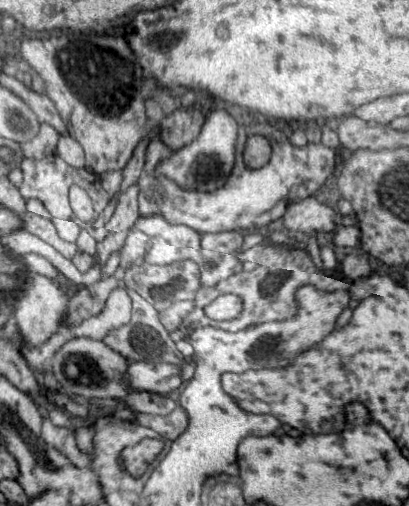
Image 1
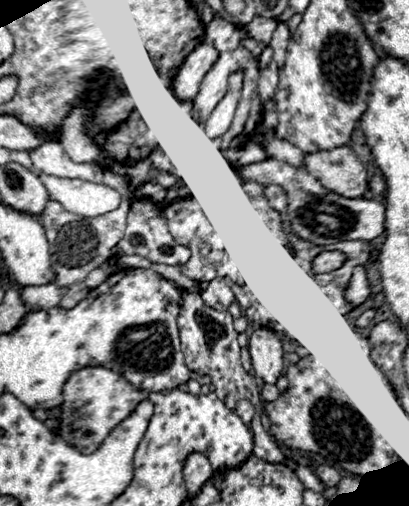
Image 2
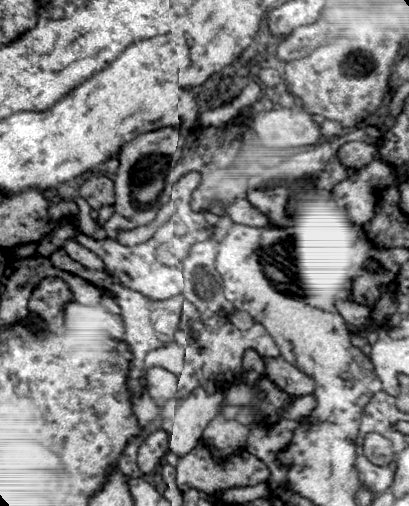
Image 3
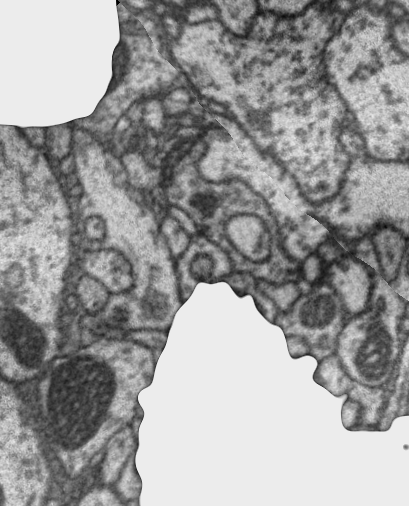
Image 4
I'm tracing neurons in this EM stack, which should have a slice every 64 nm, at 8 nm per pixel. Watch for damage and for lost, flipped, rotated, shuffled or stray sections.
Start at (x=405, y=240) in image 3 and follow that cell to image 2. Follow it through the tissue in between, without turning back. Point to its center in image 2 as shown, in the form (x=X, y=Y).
(x=198, y=470)

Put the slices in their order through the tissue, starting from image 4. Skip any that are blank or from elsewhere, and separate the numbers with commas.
4, 1, 2, 3

